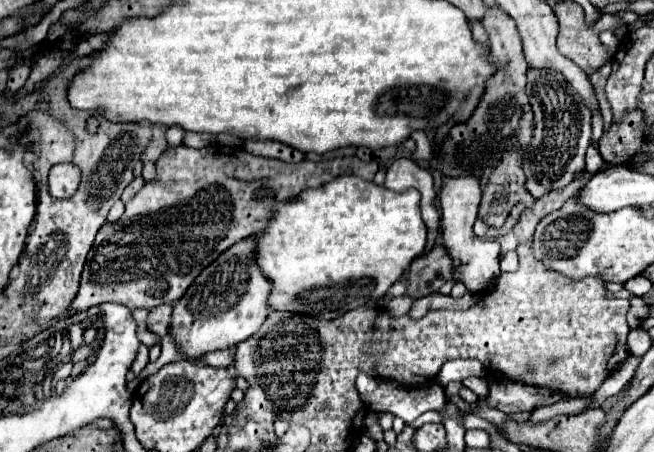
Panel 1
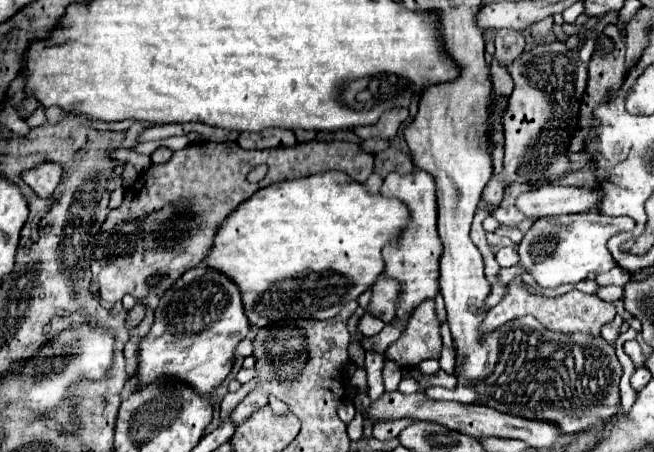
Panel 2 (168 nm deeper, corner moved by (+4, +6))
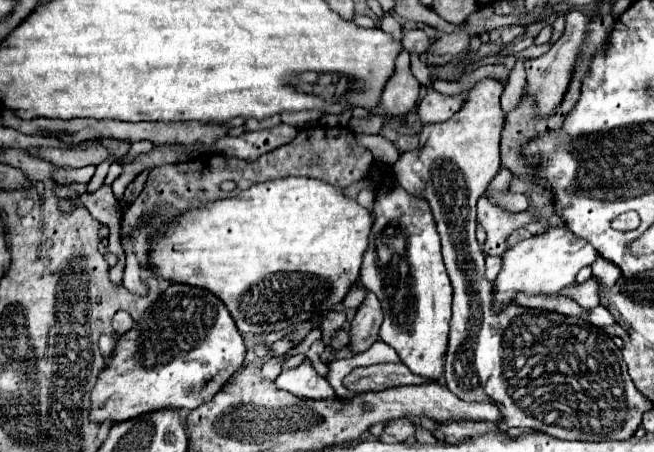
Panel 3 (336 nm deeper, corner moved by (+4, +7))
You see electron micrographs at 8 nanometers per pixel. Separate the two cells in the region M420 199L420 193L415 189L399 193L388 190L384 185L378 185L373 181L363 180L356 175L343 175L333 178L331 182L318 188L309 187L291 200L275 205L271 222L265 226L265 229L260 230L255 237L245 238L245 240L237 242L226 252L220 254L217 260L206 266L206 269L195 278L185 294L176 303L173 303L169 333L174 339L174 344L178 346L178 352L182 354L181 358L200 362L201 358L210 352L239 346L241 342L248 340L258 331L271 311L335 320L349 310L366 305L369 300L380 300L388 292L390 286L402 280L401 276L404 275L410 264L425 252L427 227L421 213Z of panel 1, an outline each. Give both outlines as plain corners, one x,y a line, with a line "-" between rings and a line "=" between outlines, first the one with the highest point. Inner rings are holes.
343,175
333,178
331,182
323,184
318,188
308,188
298,196
287,200
287,202
277,204
273,207
271,222
265,229
260,230
255,235
255,257
258,269
264,274
267,281
271,282
271,290
267,298
267,306
271,311
282,313
300,314
303,316
313,316
323,320
335,320
349,310
354,310
366,305
369,300
380,300
390,289
390,286
401,281
401,276
410,264
425,252
427,242
427,227
421,213
420,193
418,190
410,189
406,192
394,192
388,190
384,185
378,185
373,181
363,180
356,175
=
255,237
245,238
220,254
217,260
206,266
206,269
195,278
185,294
173,303
169,333
174,339
174,344
178,346
178,352
182,354
181,358
200,362
201,358
210,352
231,349
248,340
258,331
271,312
267,306
270,290
271,282
267,281
256,262

